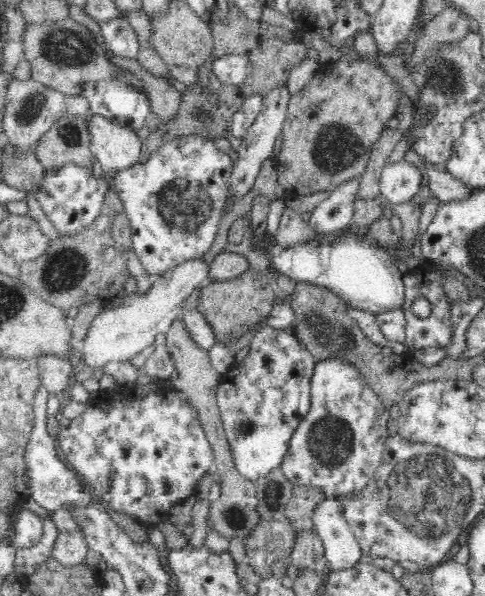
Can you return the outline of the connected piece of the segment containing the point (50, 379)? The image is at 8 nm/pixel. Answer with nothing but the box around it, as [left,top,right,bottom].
[37,355,72,402]

